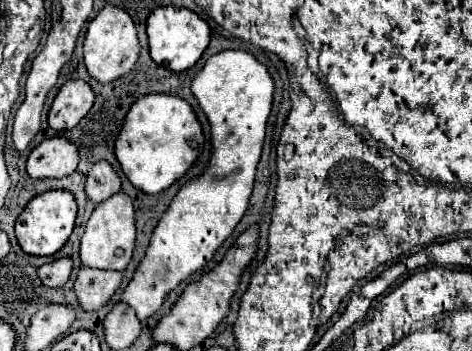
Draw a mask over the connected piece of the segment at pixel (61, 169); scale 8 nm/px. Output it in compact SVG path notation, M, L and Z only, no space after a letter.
M51 137L39 143L27 157L27 173L35 179L67 177L77 169L79 149L67 137Z

